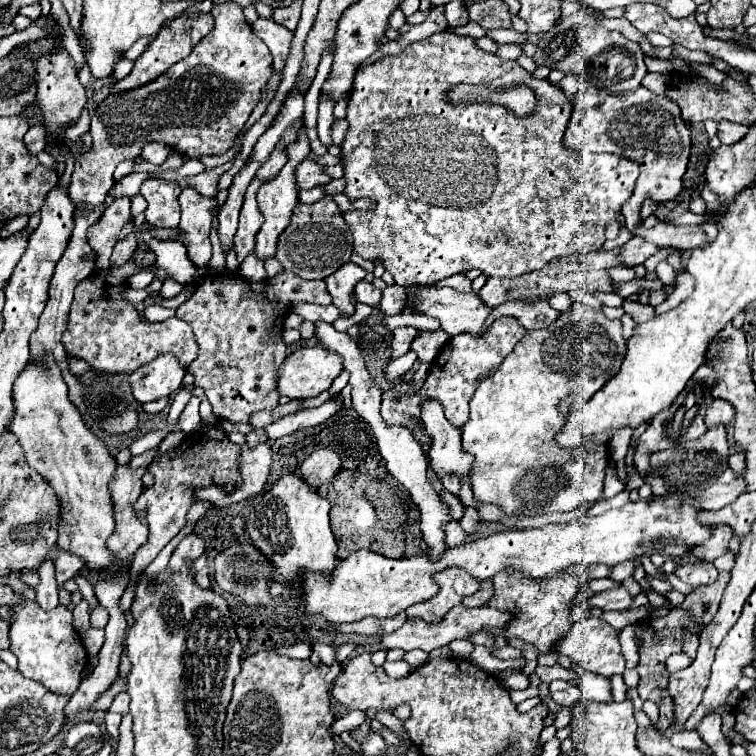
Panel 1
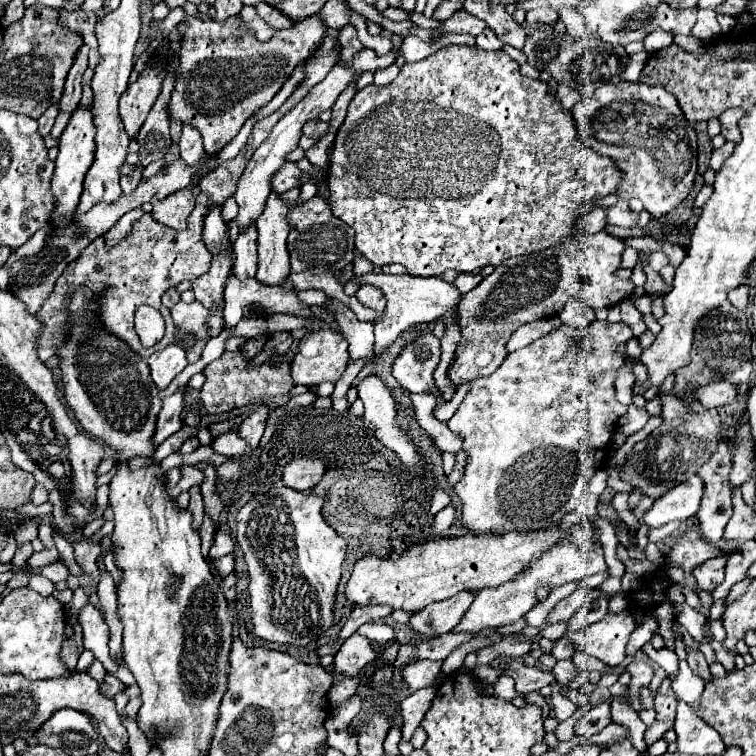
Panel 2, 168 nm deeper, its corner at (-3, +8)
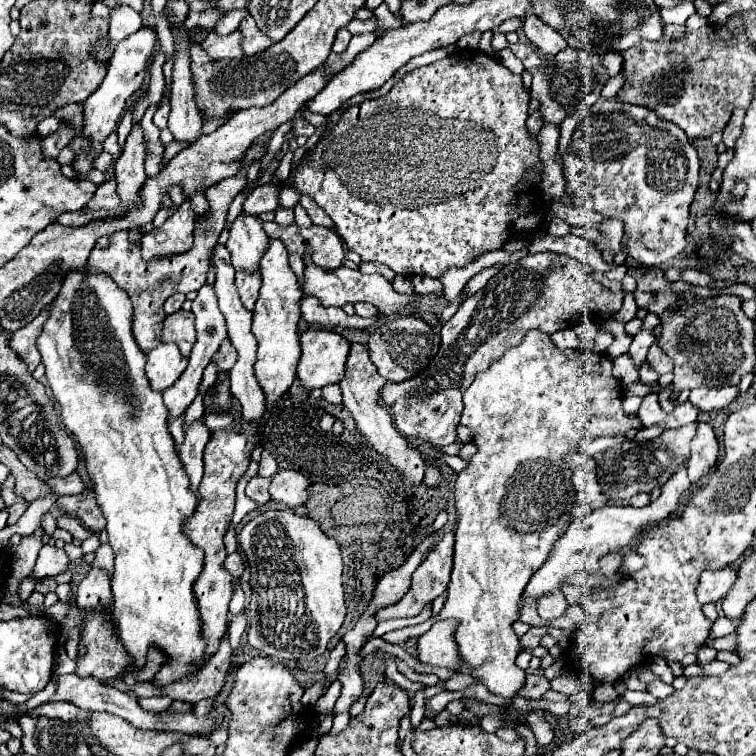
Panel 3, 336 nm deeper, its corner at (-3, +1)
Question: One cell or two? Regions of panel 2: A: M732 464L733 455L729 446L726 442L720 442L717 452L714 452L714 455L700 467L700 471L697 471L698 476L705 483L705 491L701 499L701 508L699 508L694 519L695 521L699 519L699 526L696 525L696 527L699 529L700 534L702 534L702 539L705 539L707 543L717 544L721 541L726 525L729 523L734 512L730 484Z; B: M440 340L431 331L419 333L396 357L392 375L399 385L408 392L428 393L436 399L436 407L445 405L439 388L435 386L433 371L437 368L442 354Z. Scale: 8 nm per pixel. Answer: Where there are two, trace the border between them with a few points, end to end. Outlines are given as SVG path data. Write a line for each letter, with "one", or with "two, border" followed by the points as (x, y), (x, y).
A: one
B: one

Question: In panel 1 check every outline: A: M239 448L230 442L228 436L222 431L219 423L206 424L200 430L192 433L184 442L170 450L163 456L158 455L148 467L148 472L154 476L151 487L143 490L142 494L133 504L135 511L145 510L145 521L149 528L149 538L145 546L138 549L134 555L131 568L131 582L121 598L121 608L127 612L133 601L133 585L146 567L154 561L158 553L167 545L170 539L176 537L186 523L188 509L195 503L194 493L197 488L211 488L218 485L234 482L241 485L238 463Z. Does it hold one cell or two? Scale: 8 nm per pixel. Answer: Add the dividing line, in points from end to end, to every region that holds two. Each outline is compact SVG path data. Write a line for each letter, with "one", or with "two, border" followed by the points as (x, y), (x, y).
A: one

